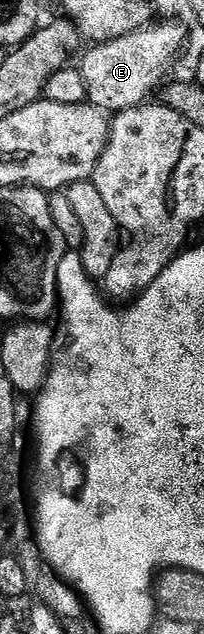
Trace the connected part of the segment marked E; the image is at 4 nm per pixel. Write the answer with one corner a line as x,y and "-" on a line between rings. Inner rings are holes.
154,21
110,42
98,42
88,47
90,50
79,61
83,84
87,84
88,105
96,106
102,112
130,110
142,105
148,99
145,97
157,85
162,85
161,77
166,76
181,53
187,35
186,28
177,23
179,21
164,21

